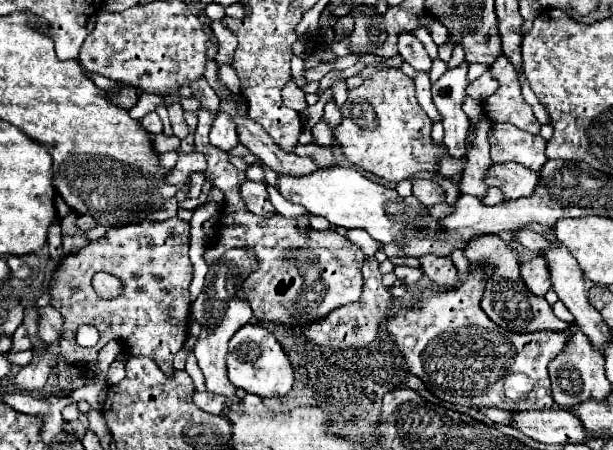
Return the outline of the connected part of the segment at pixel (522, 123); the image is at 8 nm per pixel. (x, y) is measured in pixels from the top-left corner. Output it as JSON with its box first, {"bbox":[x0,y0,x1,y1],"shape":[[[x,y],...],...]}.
{"bbox":[483,54,539,134],"shape":[[[499,54],[489,70],[499,82],[499,88],[483,102],[487,118],[491,122],[509,122],[525,132],[539,134],[539,122],[533,116],[531,106],[521,98],[521,86],[511,60],[505,54]]]}

